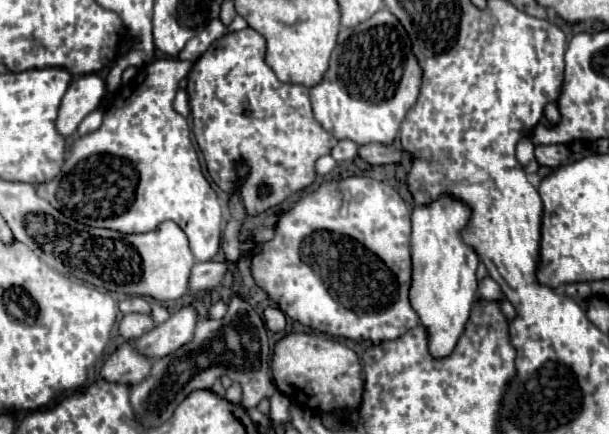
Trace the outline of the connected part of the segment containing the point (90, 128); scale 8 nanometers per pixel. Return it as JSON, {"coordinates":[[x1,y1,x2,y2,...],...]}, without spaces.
{"coordinates":[[101,109,89,113,89,115,81,121,81,125,77,127,77,135,89,135,89,133,97,131,99,125,101,125,101,119,103,119,103,111,101,111]]}

